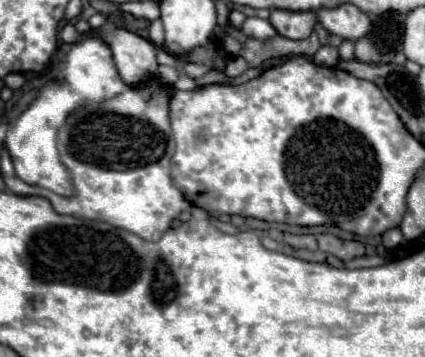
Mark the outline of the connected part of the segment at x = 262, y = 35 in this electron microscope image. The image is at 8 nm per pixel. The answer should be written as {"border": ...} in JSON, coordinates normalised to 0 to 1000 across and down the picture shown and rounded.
{"border":[[[605,45],[581,50],[581,56],[572,62],[572,73],[567,73],[567,90],[572,90],[576,101],[605,106],[605,112],[628,112],[628,106],[642,106],[642,101],[652,95],[633,56],[614,56],[614,50],[605,50]]]}

